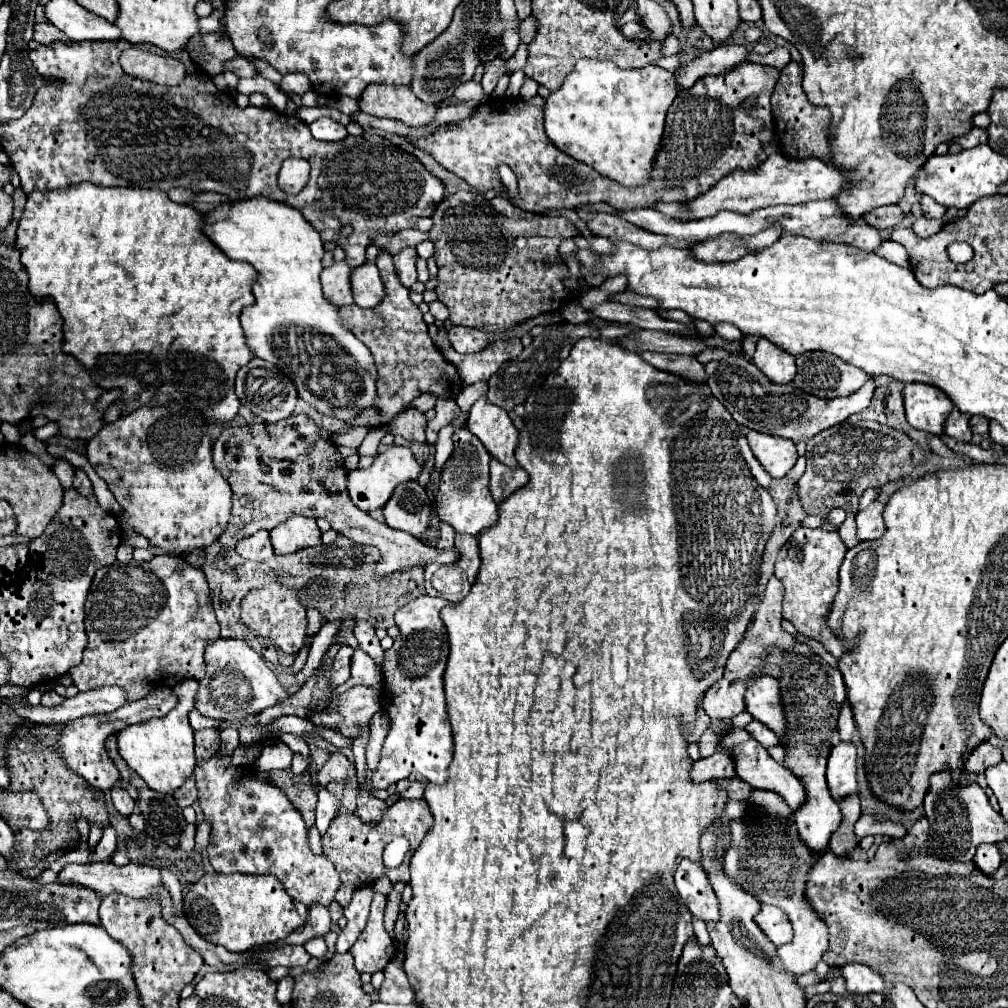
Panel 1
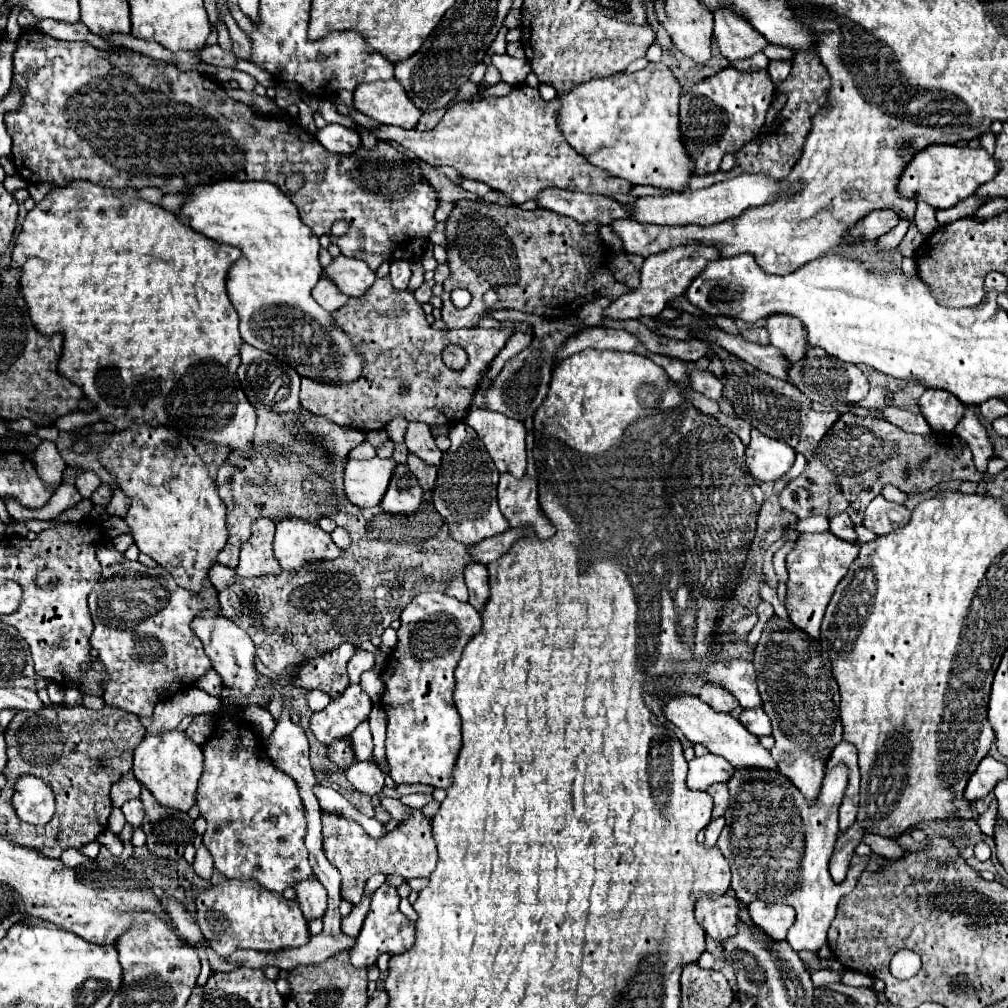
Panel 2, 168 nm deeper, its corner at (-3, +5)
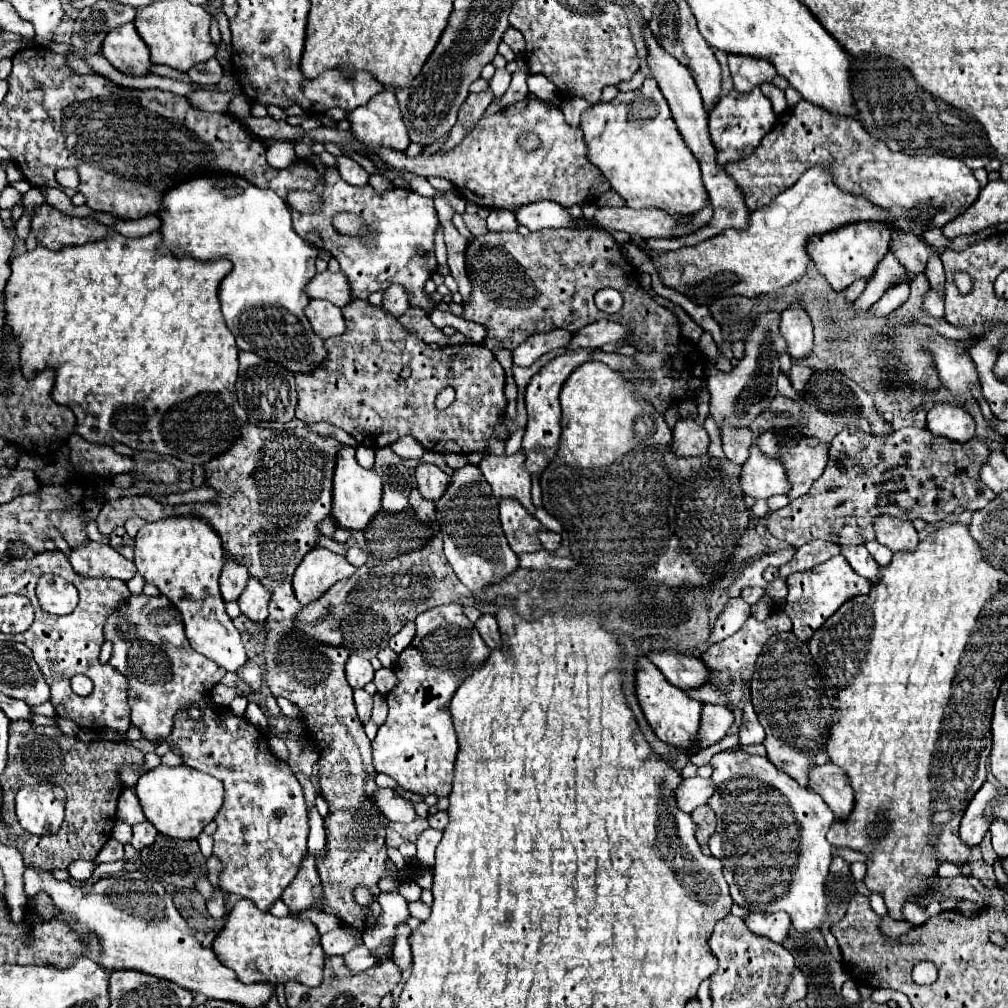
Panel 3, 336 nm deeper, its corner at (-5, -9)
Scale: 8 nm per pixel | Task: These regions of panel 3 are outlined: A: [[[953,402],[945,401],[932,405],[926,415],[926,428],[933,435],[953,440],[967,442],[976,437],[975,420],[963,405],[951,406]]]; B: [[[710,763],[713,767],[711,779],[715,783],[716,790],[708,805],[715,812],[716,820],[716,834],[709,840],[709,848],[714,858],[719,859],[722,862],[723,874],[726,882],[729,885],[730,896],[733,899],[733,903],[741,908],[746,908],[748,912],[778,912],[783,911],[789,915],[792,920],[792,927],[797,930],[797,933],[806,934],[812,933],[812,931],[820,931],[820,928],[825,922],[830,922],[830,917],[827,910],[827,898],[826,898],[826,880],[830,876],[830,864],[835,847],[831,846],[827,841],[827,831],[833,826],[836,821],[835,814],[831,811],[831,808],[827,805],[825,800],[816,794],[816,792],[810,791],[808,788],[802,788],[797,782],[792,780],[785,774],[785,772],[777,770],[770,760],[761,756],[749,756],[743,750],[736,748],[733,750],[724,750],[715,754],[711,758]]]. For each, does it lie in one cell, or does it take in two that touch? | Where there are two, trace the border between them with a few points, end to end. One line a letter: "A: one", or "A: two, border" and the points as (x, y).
A: one
B: one

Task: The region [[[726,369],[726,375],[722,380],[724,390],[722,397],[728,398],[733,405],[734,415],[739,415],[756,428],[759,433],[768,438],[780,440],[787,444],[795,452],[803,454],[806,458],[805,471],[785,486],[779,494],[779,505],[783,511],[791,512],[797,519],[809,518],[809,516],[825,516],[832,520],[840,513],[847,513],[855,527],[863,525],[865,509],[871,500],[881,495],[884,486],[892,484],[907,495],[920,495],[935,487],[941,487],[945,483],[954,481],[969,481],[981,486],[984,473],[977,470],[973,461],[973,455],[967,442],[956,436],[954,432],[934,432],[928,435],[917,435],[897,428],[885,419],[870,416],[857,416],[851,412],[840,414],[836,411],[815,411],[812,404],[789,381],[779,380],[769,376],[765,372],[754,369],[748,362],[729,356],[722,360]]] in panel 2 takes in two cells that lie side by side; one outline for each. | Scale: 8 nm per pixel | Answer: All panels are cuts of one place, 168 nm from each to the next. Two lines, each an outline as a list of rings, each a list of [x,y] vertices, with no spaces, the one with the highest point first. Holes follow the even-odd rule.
[[[735,355],[722,362],[726,369],[726,375],[722,380],[722,397],[728,398],[733,405],[734,415],[739,415],[764,436],[780,440],[780,443],[787,444],[796,453],[803,454],[809,463],[819,441],[839,419],[840,413],[815,411],[811,408],[811,401],[794,384],[760,372],[748,362],[735,358]]]
[[[851,412],[840,414],[819,441],[804,470],[778,495],[783,511],[791,512],[797,519],[825,516],[829,521],[840,513],[847,513],[855,527],[863,525],[867,505],[881,495],[888,484],[915,496],[952,480],[967,480],[981,486],[984,479],[984,473],[975,466],[967,442],[954,432],[911,434],[885,419]]]

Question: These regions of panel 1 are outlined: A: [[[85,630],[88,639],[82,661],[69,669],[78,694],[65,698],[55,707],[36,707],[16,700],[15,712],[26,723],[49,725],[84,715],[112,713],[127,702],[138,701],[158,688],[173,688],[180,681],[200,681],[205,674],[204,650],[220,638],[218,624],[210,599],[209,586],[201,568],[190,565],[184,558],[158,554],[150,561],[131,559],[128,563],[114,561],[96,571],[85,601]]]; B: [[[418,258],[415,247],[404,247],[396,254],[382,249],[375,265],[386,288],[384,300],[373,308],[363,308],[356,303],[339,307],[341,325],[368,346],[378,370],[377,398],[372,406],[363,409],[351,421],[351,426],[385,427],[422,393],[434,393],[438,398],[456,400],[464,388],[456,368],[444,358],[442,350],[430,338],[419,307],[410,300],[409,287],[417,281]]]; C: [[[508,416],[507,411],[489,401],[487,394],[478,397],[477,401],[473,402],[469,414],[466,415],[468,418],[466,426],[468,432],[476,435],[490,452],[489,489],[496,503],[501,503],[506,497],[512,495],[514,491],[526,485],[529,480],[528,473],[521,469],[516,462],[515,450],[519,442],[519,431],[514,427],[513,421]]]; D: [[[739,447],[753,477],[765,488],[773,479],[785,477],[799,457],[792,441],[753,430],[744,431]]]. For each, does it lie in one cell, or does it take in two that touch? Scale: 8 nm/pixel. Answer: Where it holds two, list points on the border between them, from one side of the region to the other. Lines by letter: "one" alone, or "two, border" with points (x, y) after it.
A: two, border (79, 692), (104, 685), (116, 685), (124, 691), (128, 701)
B: two, border (393, 254), (392, 263), (397, 279), (408, 288)
C: two, border (491, 458), (494, 457), (512, 467), (518, 466)
D: two, border (744, 435), (753, 456), (773, 478)

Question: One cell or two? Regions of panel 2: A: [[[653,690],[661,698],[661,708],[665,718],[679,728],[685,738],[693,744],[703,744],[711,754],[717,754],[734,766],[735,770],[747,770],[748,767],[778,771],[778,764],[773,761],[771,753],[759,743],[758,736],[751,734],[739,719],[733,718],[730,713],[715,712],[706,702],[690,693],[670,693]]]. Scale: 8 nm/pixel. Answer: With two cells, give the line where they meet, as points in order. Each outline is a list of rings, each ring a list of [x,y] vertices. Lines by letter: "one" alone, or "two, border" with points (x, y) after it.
A: one

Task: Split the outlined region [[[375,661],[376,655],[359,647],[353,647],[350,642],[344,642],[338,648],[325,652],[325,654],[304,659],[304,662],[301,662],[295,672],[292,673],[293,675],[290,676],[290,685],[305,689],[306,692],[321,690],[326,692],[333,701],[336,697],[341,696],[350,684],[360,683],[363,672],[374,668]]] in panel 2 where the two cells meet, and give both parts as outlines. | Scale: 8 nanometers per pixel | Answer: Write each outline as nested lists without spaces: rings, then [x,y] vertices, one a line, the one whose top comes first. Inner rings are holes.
[[[344,642],[325,654],[304,659],[290,676],[290,685],[305,689],[306,692],[321,690],[333,701],[350,686],[348,661],[354,653],[353,644]]]
[[[355,647],[355,653],[348,661],[348,675],[350,684],[360,683],[360,677],[363,672],[374,668],[376,655],[371,652],[366,652],[359,647]]]

